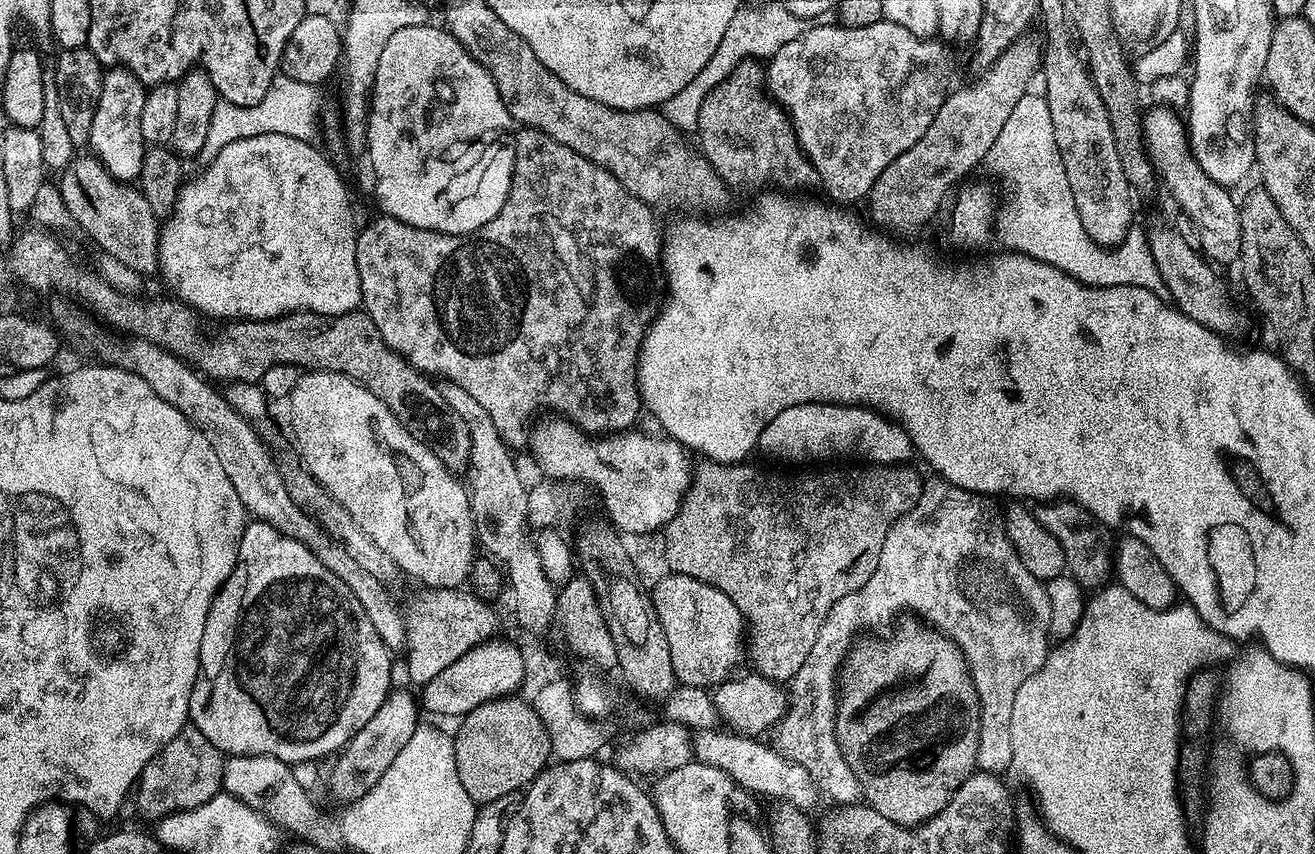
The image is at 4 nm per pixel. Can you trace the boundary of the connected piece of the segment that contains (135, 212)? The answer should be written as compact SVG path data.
M91 154L77 155L69 162L59 178L58 189L66 210L72 216L73 225L76 228L80 227L101 248L99 251L103 255L118 258L118 262L122 262L122 266L130 266L130 270L140 273L141 277L144 278L148 278L151 272L155 273L159 269L162 224L158 219L158 213L150 206L150 202L146 202L139 187L114 178L110 174L110 170L106 170L106 166L102 166L100 159Z

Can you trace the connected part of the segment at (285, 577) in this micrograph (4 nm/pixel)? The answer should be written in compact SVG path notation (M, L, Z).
M253 519L245 523L240 549L236 555L236 569L229 574L228 581L217 592L208 611L200 651L202 679L194 682L194 690L190 694L188 719L191 727L202 730L202 734L206 734L206 738L210 738L212 745L225 757L269 756L293 766L304 764L307 760L320 760L323 756L331 757L339 753L352 739L352 735L362 730L362 726L366 726L370 718L374 718L374 714L378 714L378 706L382 706L388 693L393 691L392 656L393 653L382 642L382 638L378 638L378 630L374 630L374 622L370 622L362 602L354 598L350 586L346 586L342 578L338 578L326 566L322 566L322 562L314 558L312 551L302 546L302 542L282 534L265 520Z

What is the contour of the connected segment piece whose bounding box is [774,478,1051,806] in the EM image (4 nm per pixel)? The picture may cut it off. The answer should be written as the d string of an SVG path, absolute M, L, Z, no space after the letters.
M939 478L929 479L924 485L922 494L918 498L918 502L911 508L905 516L896 521L896 525L886 534L886 542L882 542L882 554L878 554L878 570L874 570L874 574L870 574L870 582L866 582L866 586L862 586L862 590L854 590L854 594L846 594L846 598L842 598L830 610L830 614L824 619L822 630L818 634L818 642L814 642L810 654L806 658L806 662L802 662L802 670L798 670L798 674L790 681L790 692L796 695L796 701L781 715L778 723L775 725L776 741L774 747L788 760L797 763L810 774L810 778L819 788L819 791L829 796L835 803L840 806L850 804L859 804L862 800L860 783L854 774L854 770L850 770L850 766L846 762L846 758L842 754L842 750L836 741L836 724L834 711L838 703L837 697L832 697L832 683L837 683L838 672L836 676L836 667L844 660L844 655L848 652L848 647L852 644L852 639L856 636L859 628L876 628L884 620L884 611L889 608L892 612L900 612L903 608L909 608L912 612L917 612L924 621L927 622L935 631L944 633L959 646L962 654L968 663L968 669L972 675L972 685L978 694L978 702L980 703L980 745L978 746L978 754L976 762L979 771L990 772L993 774L1004 774L1012 768L1012 751L1010 750L1010 714L1014 710L1014 694L1018 694L1018 686L1022 686L1022 682L1026 682L1026 678L1033 676L1038 669L1046 662L1050 651L1050 633L1049 624L1051 622L1050 602L1047 598L1047 590L1045 585L1038 579L1034 578L1034 574L1030 574L1030 570L1026 570L1026 566L1022 566L1022 560L1018 558L1018 554L1012 548L1012 543L1008 540L1008 533L1004 530L1004 521L1001 513L996 513L996 508L991 499L985 498L979 492L967 492L965 488L959 488L949 482L949 480L941 480Z

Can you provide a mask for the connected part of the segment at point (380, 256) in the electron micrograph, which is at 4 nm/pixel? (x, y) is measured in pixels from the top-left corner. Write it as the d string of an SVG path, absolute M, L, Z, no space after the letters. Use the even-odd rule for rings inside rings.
M521 127L516 132L516 157L512 171L512 185L508 191L502 210L486 226L467 236L447 236L445 232L426 230L418 226L403 224L400 220L387 214L380 214L377 220L359 229L356 237L356 261L358 262L358 278L360 279L360 298L363 311L378 326L378 334L386 342L390 350L408 360L417 371L429 377L444 375L447 383L466 390L490 418L494 418L494 426L509 449L517 450L529 443L530 432L528 419L539 408L553 408L553 413L562 414L563 419L571 420L581 432L589 434L619 434L627 432L632 424L642 416L640 386L636 383L636 365L640 363L640 347L644 344L644 336L648 326L656 319L662 304L662 296L656 293L652 285L652 267L662 260L662 232L656 229L652 218L653 209L630 195L602 166L582 158L570 146L562 146L562 142L554 142L554 138L536 128Z

